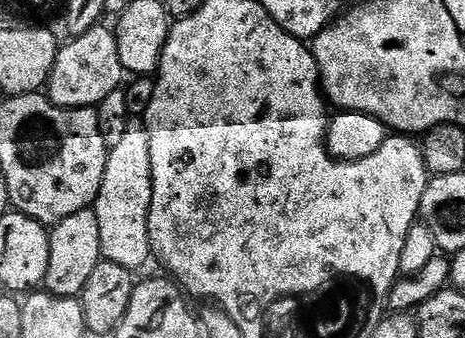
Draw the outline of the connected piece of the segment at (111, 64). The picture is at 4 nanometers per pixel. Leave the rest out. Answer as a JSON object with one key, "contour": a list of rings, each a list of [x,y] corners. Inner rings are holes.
{"contour":[[[98,26],[87,30],[87,34],[72,37],[68,41],[70,44],[62,43],[58,47],[55,66],[51,70],[47,85],[47,95],[50,102],[57,104],[61,108],[91,108],[101,104],[103,98],[107,98],[107,94],[116,92],[122,87],[127,73],[125,67],[119,62],[119,48],[114,29],[105,27]]]}

